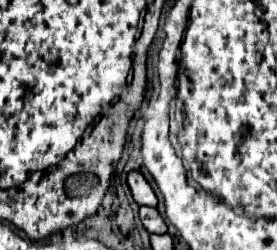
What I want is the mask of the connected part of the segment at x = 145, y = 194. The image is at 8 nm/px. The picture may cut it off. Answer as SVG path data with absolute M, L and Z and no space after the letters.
M130 172L128 174L128 186L132 190L134 202L138 206L156 206L156 194L152 190L152 186L146 182L146 178L140 172Z

